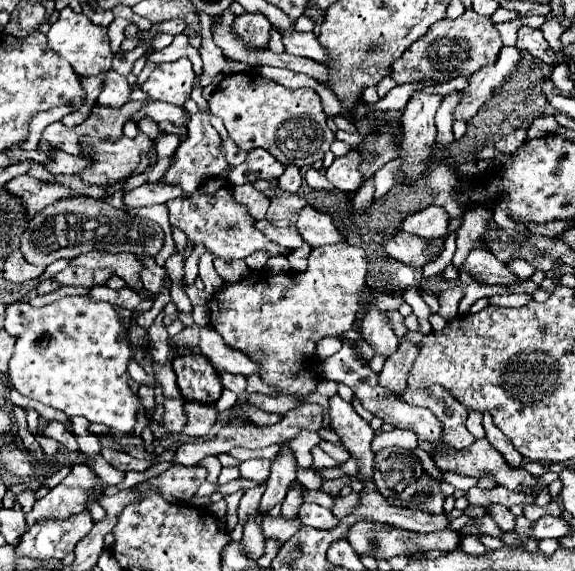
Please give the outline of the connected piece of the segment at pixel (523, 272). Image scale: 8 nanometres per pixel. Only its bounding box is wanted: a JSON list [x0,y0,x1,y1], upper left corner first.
[507,257,534,281]

